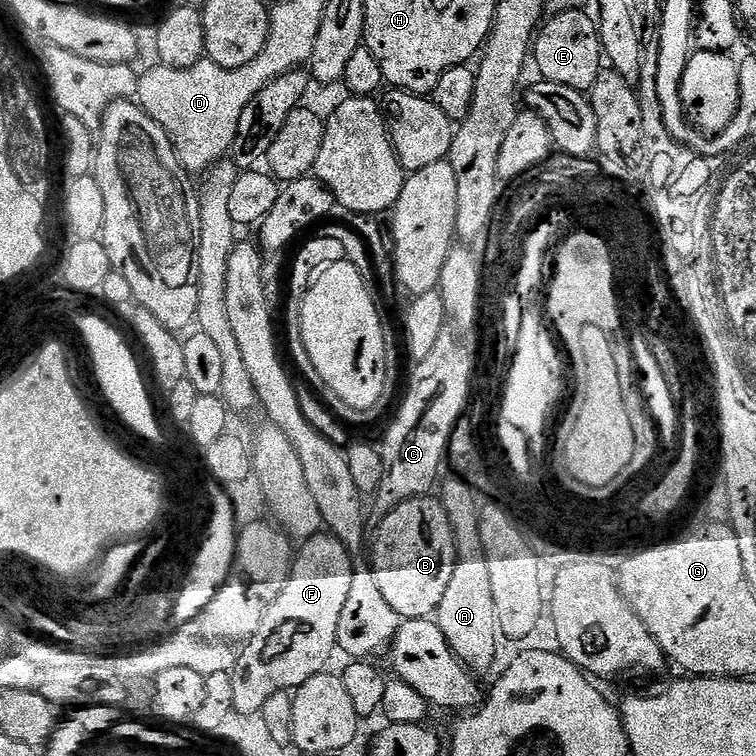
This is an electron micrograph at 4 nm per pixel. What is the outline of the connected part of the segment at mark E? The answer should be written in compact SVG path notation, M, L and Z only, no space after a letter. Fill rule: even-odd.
M580 8L549 15L535 33L534 58L535 54L536 68L543 79L558 86L570 86L570 90L585 94L591 92L604 60L604 48L600 44L597 21L593 17L591 20Z

